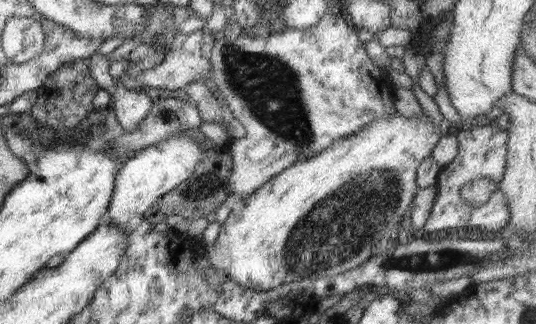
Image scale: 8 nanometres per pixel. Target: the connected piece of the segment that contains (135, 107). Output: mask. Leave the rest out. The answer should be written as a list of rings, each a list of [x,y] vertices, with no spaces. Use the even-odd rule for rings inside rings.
[[[118,83],[111,95],[118,123],[126,132],[138,129],[152,109],[152,99],[139,88],[125,88]]]

